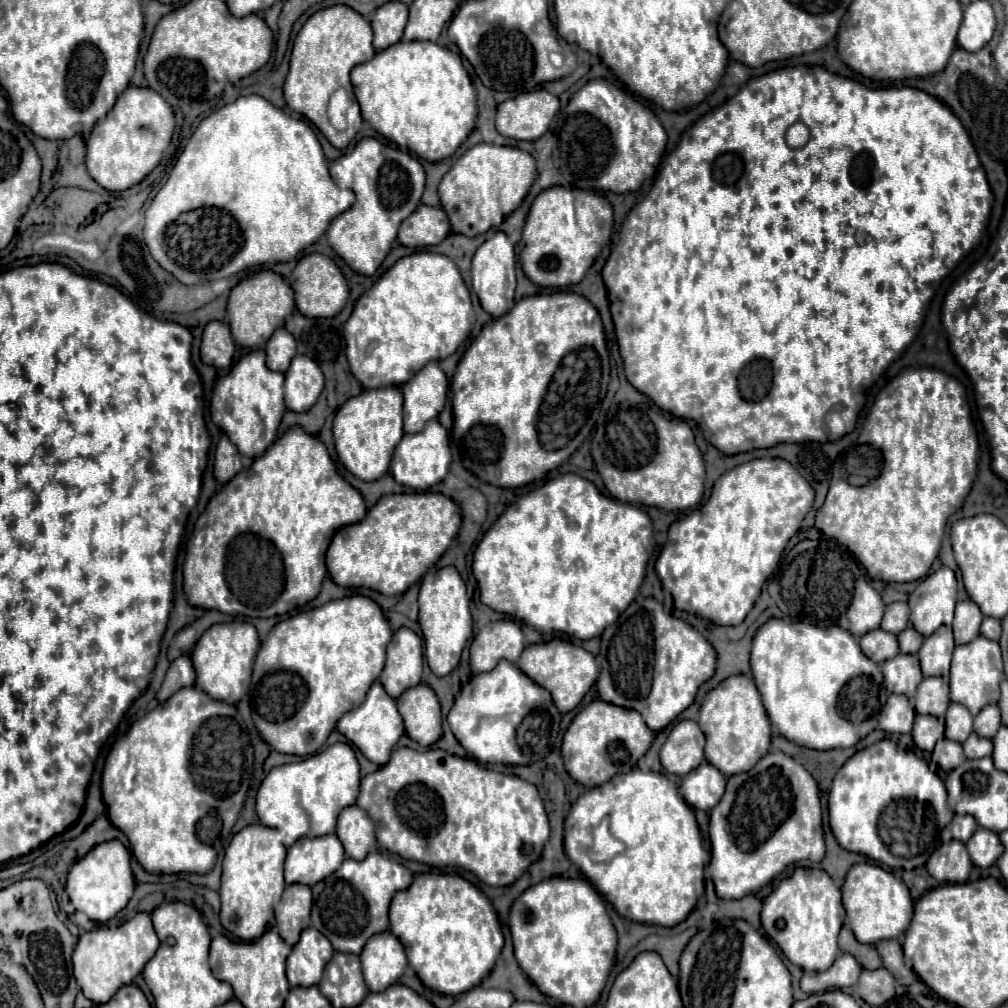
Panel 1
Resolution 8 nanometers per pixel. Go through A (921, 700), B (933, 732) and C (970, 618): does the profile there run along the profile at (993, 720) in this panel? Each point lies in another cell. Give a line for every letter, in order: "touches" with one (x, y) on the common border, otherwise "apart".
A: apart
B: apart
C: apart

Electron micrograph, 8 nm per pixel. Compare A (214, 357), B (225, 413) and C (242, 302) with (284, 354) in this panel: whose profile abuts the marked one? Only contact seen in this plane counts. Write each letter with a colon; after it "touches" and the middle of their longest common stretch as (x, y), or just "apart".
A: apart
B: touches (267, 366)
C: touches (270, 336)

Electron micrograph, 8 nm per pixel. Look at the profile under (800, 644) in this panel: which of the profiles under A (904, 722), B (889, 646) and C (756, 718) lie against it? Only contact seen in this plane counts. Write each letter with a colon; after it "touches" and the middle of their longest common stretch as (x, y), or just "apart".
A: touches (879, 714)
B: touches (865, 654)
C: touches (762, 703)

